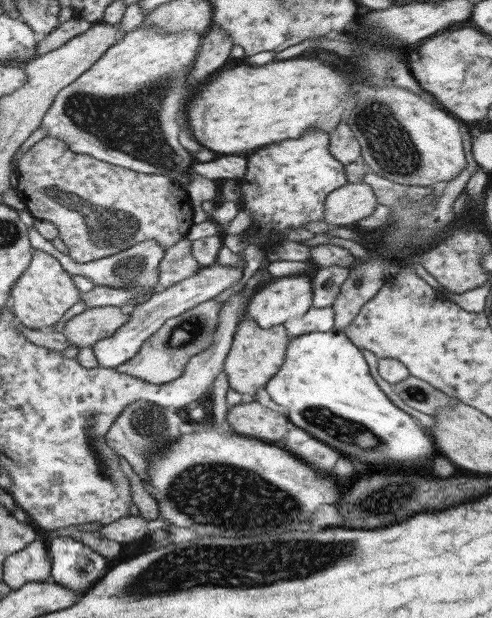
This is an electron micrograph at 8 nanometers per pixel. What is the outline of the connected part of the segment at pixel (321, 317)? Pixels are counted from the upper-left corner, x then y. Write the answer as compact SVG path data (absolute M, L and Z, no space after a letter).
M330 306L323 308L309 307L309 310L303 316L287 319L282 325L285 327L288 337L331 331L334 326L334 310Z

